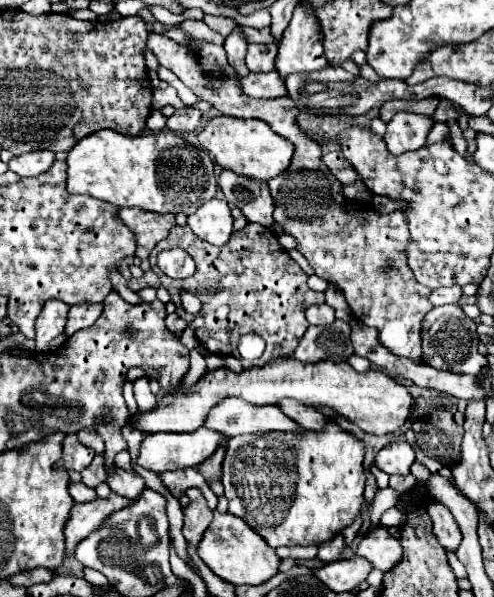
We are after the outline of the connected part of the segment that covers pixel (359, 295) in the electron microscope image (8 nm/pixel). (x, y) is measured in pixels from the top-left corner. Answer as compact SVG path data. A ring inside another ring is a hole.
M155 32L149 34L147 48L151 48L151 52L157 56L161 66L171 70L177 78L181 78L181 82L185 86L189 86L201 100L207 100L209 104L213 104L221 114L265 120L277 134L281 134L281 136L285 136L287 140L293 142L295 154L293 154L293 160L291 160L289 168L267 182L267 186L271 190L271 196L273 196L273 202L275 202L275 212L273 212L275 222L283 228L285 234L295 238L297 250L307 258L309 266L315 270L315 274L319 278L327 280L329 284L335 284L345 294L345 300L347 300L347 304L351 308L365 308L363 314L359 316L361 322L365 326L377 328L379 340L387 350L391 350L395 356L405 356L405 358L411 358L411 360L419 362L421 360L421 322L423 322L425 314L433 306L429 302L431 290L427 286L419 284L415 280L413 272L409 272L409 266L407 266L407 244L409 244L411 236L409 236L405 212L403 210L393 210L389 214L383 214L383 212L375 210L371 204L351 206L349 200L343 194L343 184L337 182L337 178L333 178L329 168L323 164L319 142L309 138L299 128L299 124L297 124L299 108L293 104L293 100L289 96L259 98L259 100L257 98L249 98L249 96L245 96L241 92L241 86L235 82L235 78L223 78L223 84L219 86L219 90L211 92L207 88L207 76L201 72L197 60L193 60L193 54L187 48L181 48L175 40L167 38L165 34L155 34ZM387 262L393 264L393 270L385 270Z

